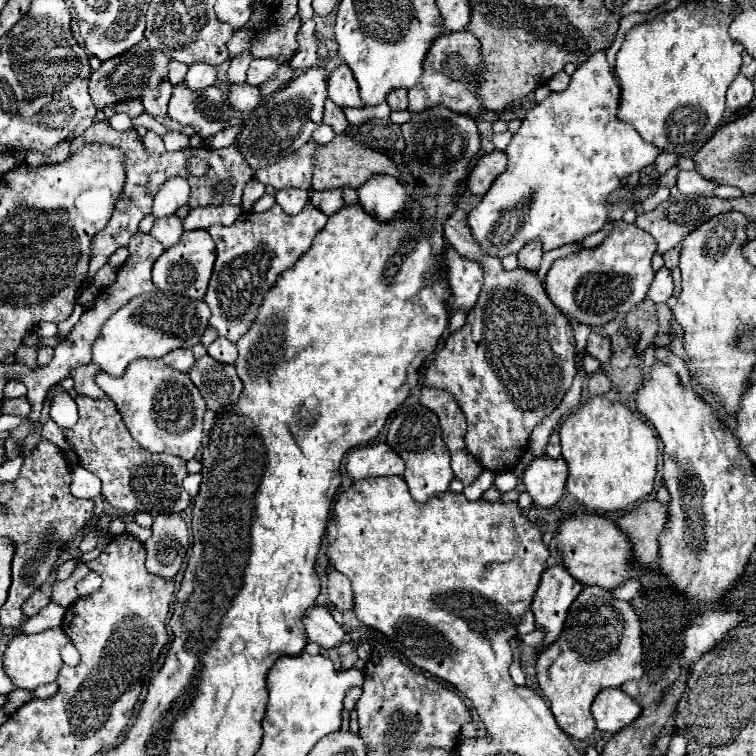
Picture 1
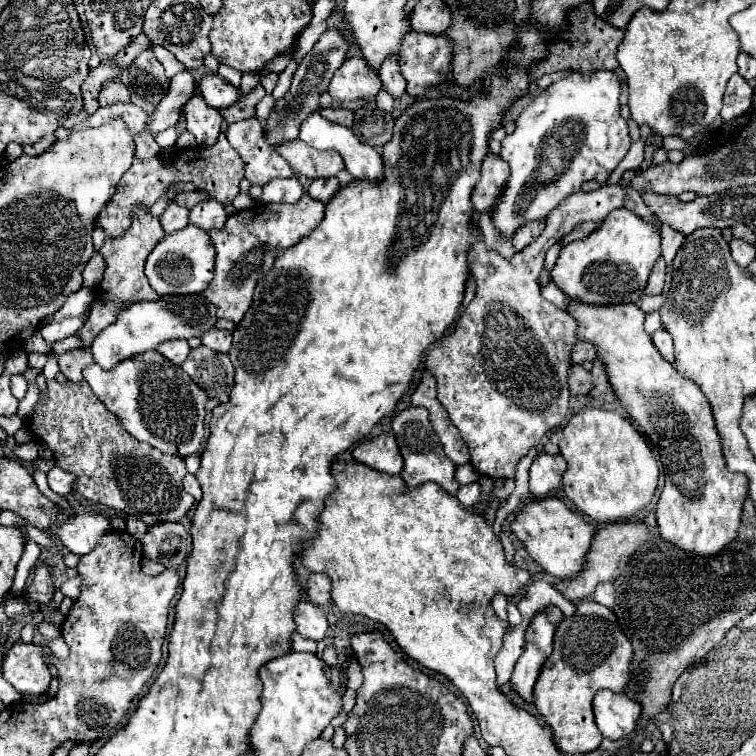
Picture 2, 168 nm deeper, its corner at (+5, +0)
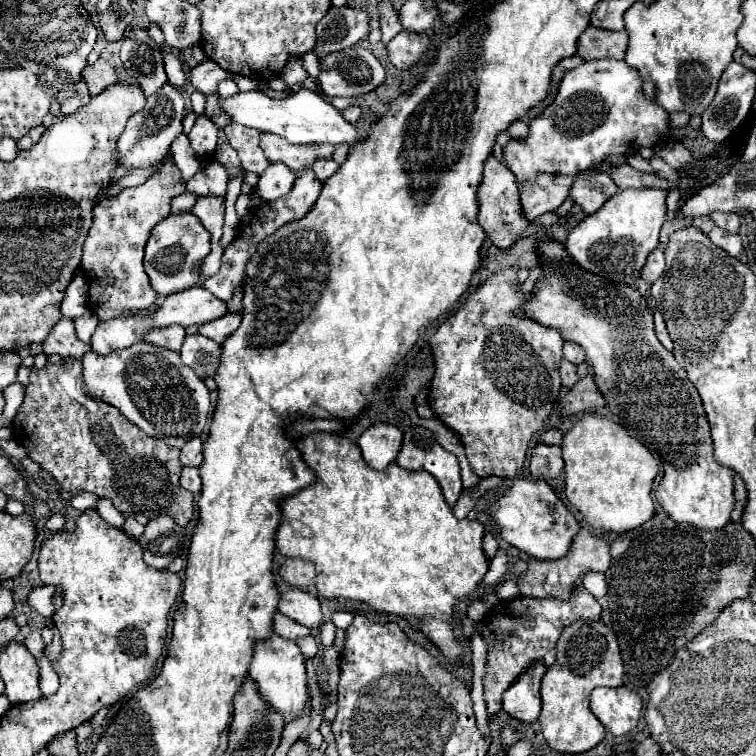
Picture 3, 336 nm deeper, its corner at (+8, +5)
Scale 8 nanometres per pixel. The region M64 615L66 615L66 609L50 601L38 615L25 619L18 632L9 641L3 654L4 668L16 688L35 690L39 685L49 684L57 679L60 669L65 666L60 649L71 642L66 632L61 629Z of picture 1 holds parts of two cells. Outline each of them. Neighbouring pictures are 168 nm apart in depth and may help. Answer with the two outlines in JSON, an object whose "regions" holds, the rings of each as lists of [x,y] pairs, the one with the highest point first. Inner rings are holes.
{"regions":[[[[50,601],[38,615],[25,619],[24,623],[19,627],[18,632],[24,635],[33,635],[46,631],[46,629],[61,627],[64,615],[66,615],[66,609],[60,607],[54,601]]],[[[56,627],[33,635],[16,632],[9,642],[3,654],[4,668],[14,681],[16,688],[35,690],[39,685],[49,684],[57,679],[60,669],[65,666],[60,649],[71,640],[61,627]]]]}

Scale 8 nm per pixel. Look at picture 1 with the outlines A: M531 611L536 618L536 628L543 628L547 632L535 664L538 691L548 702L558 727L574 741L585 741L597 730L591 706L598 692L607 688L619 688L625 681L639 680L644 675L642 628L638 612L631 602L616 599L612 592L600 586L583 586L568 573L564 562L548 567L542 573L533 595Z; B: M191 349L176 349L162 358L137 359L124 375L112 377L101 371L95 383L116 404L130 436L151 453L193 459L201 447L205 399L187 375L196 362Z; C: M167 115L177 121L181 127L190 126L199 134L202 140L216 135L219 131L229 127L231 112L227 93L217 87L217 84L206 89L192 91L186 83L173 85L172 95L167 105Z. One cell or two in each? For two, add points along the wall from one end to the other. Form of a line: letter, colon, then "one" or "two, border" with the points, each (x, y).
A: two, border (583, 586), (569, 605), (559, 635), (543, 648)
B: two, border (161, 360), (171, 368), (186, 373)
C: one

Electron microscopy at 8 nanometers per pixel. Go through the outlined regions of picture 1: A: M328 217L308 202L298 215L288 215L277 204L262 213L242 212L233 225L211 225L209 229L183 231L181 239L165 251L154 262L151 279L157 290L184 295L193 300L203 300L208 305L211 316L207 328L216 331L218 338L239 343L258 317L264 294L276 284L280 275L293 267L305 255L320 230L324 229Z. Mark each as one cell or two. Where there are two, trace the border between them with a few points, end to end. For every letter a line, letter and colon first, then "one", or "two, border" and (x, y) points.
A: two, border (207, 230), (215, 246), (215, 259), (203, 299)

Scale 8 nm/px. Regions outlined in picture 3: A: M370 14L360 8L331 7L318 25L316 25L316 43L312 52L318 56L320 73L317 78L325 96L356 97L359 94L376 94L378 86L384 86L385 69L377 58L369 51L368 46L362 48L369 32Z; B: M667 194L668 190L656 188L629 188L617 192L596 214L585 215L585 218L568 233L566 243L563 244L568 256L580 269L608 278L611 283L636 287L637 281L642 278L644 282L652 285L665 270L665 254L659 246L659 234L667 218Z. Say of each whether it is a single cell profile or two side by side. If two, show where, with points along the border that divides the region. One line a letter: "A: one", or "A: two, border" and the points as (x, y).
A: two, border (361, 43), (353, 44), (330, 53), (321, 62), (321, 65)
B: two, border (659, 246), (647, 256), (640, 272), (641, 277)

